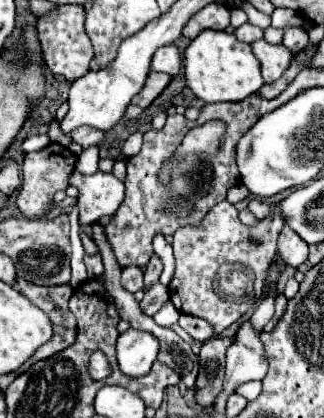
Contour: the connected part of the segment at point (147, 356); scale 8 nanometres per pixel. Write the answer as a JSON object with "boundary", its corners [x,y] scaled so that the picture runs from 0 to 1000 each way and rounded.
{"boundary":[[[392,789],[361,813],[361,866],[386,900],[441,904],[491,842],[491,818],[460,794]]]}

